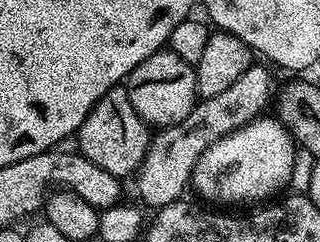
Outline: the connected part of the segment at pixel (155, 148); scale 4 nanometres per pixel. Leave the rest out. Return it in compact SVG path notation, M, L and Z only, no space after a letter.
M251 65L229 89L224 89L224 93L216 93L216 97L208 97L195 103L192 113L188 113L188 117L184 117L182 123L163 127L151 138L144 161L136 172L138 195L147 208L150 206L151 209L157 209L179 202L185 196L182 194L191 186L194 166L204 149L208 149L220 137L243 127L245 123L250 123L265 112L262 110L269 99L271 102L272 87L270 91L269 73L258 66Z

